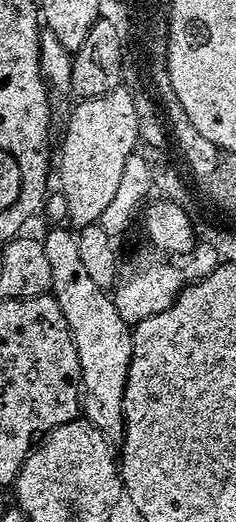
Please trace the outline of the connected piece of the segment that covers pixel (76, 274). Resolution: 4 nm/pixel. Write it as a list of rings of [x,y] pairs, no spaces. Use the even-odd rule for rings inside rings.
[[[53,226],[48,230],[50,232],[43,236],[43,243],[47,250],[47,263],[51,266],[51,295],[59,302],[63,318],[67,318],[67,326],[79,354],[81,412],[84,419],[94,424],[110,442],[117,442],[125,435],[123,394],[127,370],[131,366],[133,328],[123,322],[119,310],[115,310],[112,295],[97,286],[87,274],[79,255],[78,237],[65,226]]]

